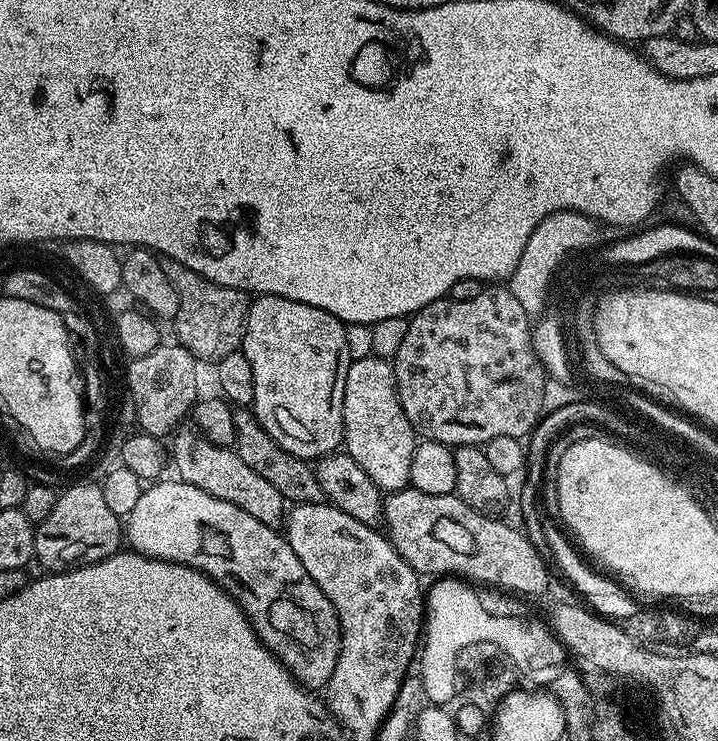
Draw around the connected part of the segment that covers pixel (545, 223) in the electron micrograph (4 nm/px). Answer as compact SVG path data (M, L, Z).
M555 212L547 216L530 234L526 242L526 250L522 250L522 258L518 258L518 266L510 277L510 290L514 298L518 298L522 310L530 314L540 314L546 308L544 299L548 296L548 287L552 284L552 275L556 267L567 258L571 252L580 252L596 236L597 221L581 212Z

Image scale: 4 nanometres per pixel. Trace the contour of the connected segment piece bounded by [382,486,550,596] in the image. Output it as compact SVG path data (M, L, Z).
M411 486L389 492L384 496L382 524L400 557L418 574L455 574L477 585L489 584L492 588L505 588L508 592L521 592L524 596L536 596L544 588L550 564L540 557L539 550L518 529L503 524L495 515L474 510L455 494L422 494L422 490Z

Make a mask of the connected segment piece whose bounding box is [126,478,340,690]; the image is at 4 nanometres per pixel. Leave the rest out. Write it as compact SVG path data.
M168 479L149 483L134 510L130 510L126 517L127 543L129 540L129 545L144 556L173 560L206 574L240 603L260 641L288 667L299 684L309 690L323 689L330 674L334 674L334 662L338 662L340 623L330 598L306 574L306 566L298 562L298 554L294 554L287 539L277 529L258 522L258 518L250 518L246 510L238 510L234 502L222 502L222 498L214 498L214 494L206 494L206 490L198 490L198 486L190 486L185 480Z

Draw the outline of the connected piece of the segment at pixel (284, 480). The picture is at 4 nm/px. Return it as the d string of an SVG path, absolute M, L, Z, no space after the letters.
M236 410L233 411L233 416L236 431L234 451L240 455L242 462L246 462L246 466L250 466L250 470L262 474L262 478L266 478L266 482L270 482L270 486L274 486L274 490L278 490L278 494L282 494L285 501L293 505L325 503L326 497L322 486L318 486L315 467L309 461L278 446L278 442L274 442L274 438L266 434L266 430L256 421L251 411Z

